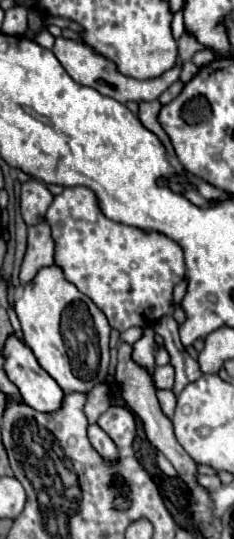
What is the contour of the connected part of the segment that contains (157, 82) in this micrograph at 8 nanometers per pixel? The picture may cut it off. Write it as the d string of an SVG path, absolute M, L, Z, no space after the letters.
M57 37L57 39L55 39L53 55L59 59L59 63L63 65L63 69L65 69L77 83L87 85L87 87L93 87L93 89L99 91L101 95L113 97L113 99L117 99L119 103L127 103L127 101L137 101L137 103L141 103L141 101L153 101L153 99L157 99L171 83L179 81L179 75L181 75L181 69L183 69L183 63L181 63L181 59L179 59L179 61L177 61L169 71L165 71L163 75L159 75L159 77L155 77L155 79L147 79L147 81L137 81L137 79L131 79L131 77L121 75L121 73L117 71L117 67L115 67L109 59L97 55L97 53L95 53L89 45L85 45L83 41L71 41L71 39L65 39L65 37Z

